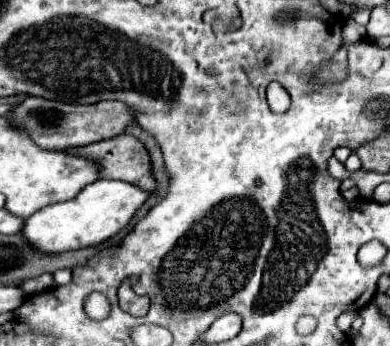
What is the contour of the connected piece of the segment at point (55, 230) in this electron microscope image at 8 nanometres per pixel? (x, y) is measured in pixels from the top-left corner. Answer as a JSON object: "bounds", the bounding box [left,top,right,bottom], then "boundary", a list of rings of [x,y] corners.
{"bounds":[21,179,147,255],"boundary":[[[99,179],[91,185],[87,185],[77,197],[43,207],[41,211],[33,213],[25,225],[21,235],[39,251],[47,255],[63,253],[63,251],[77,251],[83,247],[93,247],[109,237],[117,235],[137,213],[137,209],[147,199],[147,191],[141,191],[135,185],[123,183],[123,181],[107,181]]]}

